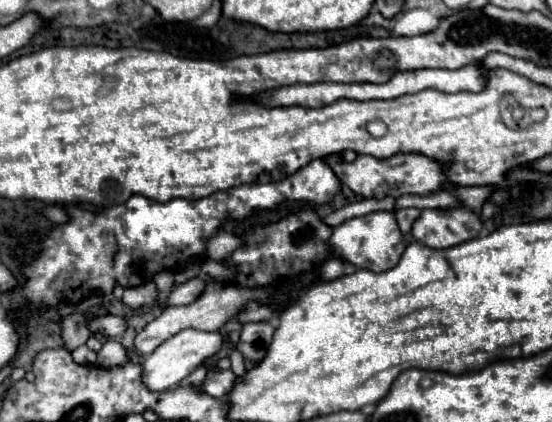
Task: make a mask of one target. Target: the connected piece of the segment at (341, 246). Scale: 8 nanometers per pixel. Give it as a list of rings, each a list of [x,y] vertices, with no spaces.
[[[377,211],[363,217],[347,219],[341,225],[337,225],[331,235],[331,247],[337,257],[353,263],[355,267],[371,269],[371,271],[383,271],[383,269],[391,269],[391,265],[397,265],[401,257],[401,249],[405,245],[407,243],[399,233],[399,225],[391,211]]]

